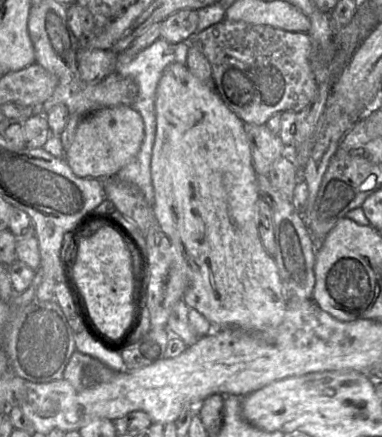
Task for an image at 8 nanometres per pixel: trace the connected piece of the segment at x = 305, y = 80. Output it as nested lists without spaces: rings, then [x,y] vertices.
[[[224,19],[201,32],[195,32],[185,42],[189,47],[197,48],[207,58],[218,94],[224,104],[244,123],[264,125],[276,113],[287,110],[298,113],[305,109],[317,94],[318,83],[310,64],[313,45],[308,33]]]

